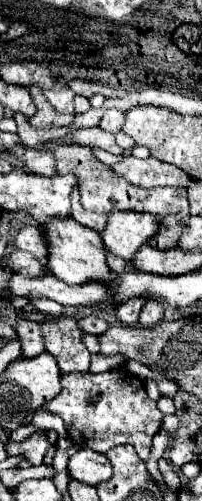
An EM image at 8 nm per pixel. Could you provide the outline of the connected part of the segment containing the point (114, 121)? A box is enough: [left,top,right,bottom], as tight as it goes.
[99,109,125,133]

